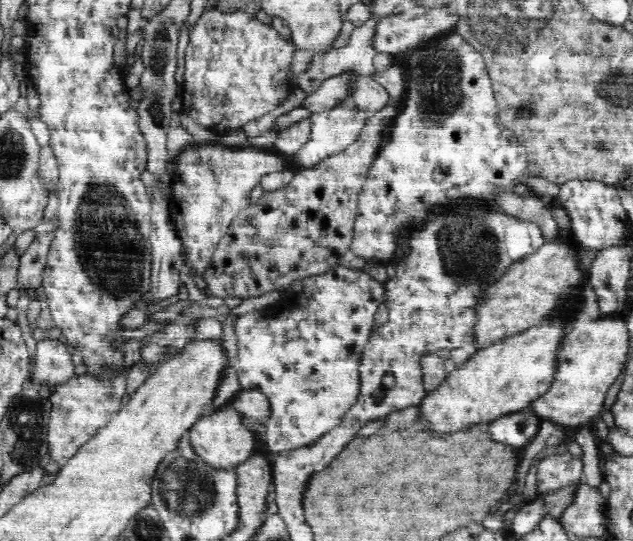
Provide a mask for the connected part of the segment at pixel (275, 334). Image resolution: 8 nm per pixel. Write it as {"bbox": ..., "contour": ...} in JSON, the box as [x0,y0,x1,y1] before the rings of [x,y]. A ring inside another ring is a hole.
{"bbox":[234,265,384,456],"contour":[[[336,265],[322,274],[305,278],[298,282],[296,287],[290,293],[286,293],[275,305],[271,305],[263,311],[255,311],[254,313],[247,313],[238,317],[234,331],[238,341],[236,361],[236,374],[240,385],[245,390],[261,390],[270,401],[271,417],[263,428],[265,439],[270,451],[270,456],[273,456],[277,451],[283,451],[284,448],[289,447],[303,447],[313,443],[322,435],[329,434],[331,431],[337,429],[343,423],[346,411],[355,403],[359,395],[359,372],[357,372],[357,365],[359,362],[360,352],[367,343],[372,332],[372,324],[375,313],[379,306],[384,304],[384,285],[377,282],[361,270],[354,270],[345,268],[344,266]]]}

